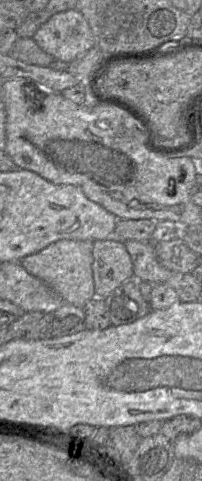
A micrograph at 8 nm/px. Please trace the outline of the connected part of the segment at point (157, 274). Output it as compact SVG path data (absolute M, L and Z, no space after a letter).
M127 240L124 241L124 244L132 260L134 278L138 281L146 281L152 284L163 283L169 279L172 273L178 273L170 271L159 262L153 242Z

